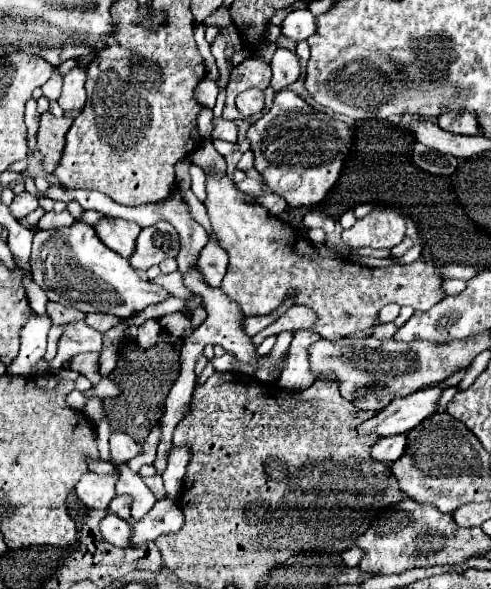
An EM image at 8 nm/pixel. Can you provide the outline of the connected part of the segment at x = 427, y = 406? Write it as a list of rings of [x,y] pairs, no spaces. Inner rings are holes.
[[[468,367],[461,369],[442,383],[422,389],[418,393],[412,393],[404,399],[394,399],[376,417],[368,419],[368,423],[362,423],[358,427],[358,433],[378,433],[380,437],[388,437],[388,435],[410,431],[412,427],[420,425],[426,417],[438,411],[438,401],[442,397],[442,391],[458,384],[467,370]]]

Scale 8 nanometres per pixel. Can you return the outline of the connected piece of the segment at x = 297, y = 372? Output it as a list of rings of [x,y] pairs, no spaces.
[[[308,329],[294,333],[286,367],[278,379],[280,387],[284,387],[284,389],[306,389],[308,385],[312,385],[316,381],[312,371],[310,371],[310,363],[308,363],[308,347],[312,343],[316,343],[318,339],[320,337]]]

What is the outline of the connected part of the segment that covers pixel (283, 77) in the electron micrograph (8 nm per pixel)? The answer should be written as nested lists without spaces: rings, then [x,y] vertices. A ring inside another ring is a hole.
[[[276,49],[276,53],[272,55],[272,61],[270,61],[270,67],[274,73],[270,87],[276,93],[286,89],[288,85],[292,85],[302,73],[298,55],[294,51],[288,51],[288,49]]]

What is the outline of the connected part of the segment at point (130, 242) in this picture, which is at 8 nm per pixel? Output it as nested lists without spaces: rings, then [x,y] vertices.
[[[104,219],[98,225],[94,225],[96,235],[102,243],[106,243],[114,253],[122,255],[124,259],[130,259],[136,249],[136,237],[142,231],[138,223],[126,221],[126,219]]]

